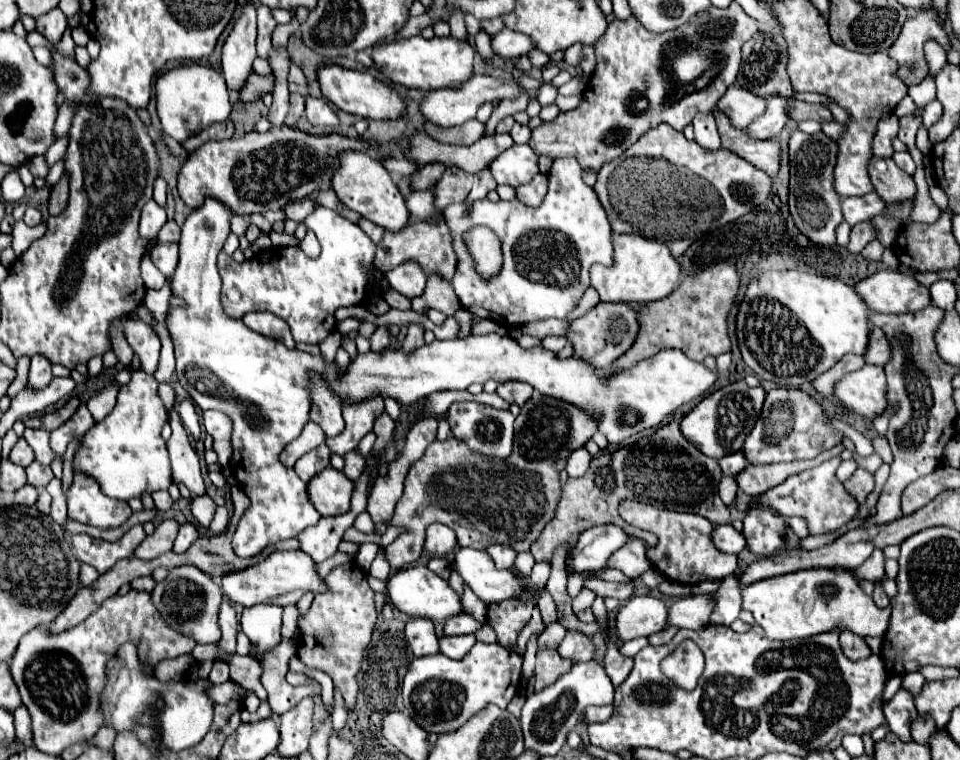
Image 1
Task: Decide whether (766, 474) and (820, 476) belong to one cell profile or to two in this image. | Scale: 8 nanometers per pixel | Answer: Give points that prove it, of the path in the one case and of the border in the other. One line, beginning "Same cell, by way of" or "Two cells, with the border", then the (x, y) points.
Two cells, with the border (755, 499), (756, 496), (762, 495), (769, 489), (780, 485), (785, 479), (802, 473), (807, 469), (815, 468), (822, 462), (835, 457)

